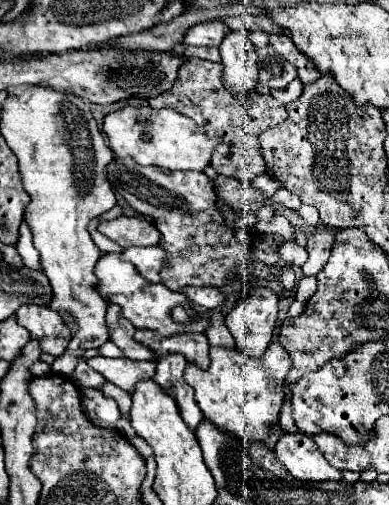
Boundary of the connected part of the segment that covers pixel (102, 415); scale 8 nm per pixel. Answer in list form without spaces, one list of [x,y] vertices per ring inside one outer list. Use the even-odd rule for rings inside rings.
[[[80,387],[82,393],[82,407],[86,417],[90,417],[90,421],[98,427],[116,427],[116,421],[120,419],[120,411],[114,399],[106,397],[100,389],[86,389]]]

